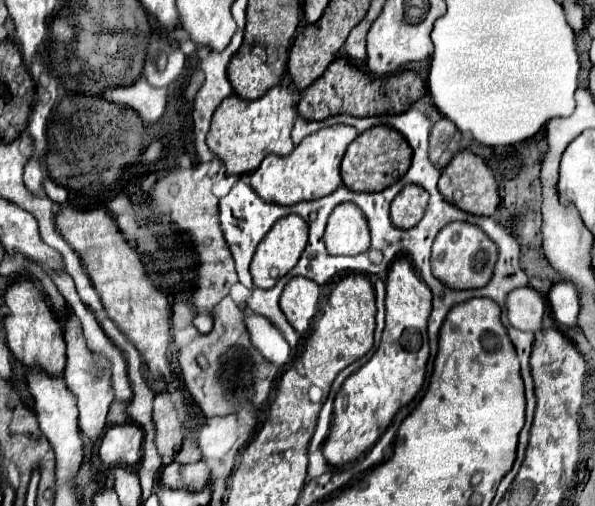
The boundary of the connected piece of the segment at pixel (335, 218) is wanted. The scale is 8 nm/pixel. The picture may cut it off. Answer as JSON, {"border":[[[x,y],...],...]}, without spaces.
{"border":[[[340,203],[328,217],[324,243],[330,255],[358,255],[370,247],[368,221],[352,203]]]}

